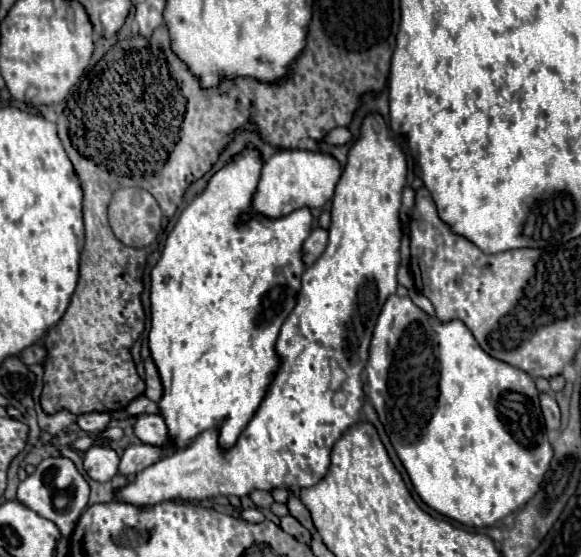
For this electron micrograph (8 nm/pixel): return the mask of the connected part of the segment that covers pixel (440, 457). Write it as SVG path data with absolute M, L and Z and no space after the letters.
M390 295L386 299L378 319L376 319L376 325L374 325L366 373L368 373L368 397L370 397L380 421L382 421L402 465L406 467L406 471L410 475L414 491L420 495L420 499L430 509L434 509L434 511L438 511L438 513L442 513L458 523L464 523L468 527L492 527L492 525L498 525L512 511L518 511L520 507L524 507L524 503L528 503L528 499L532 499L532 495L538 491L538 487L544 479L544 473L550 467L554 451L548 443L548 435L546 435L546 427L544 427L544 419L542 419L542 411L540 411L540 403L538 403L538 389L534 385L534 379L528 373L520 371L518 367L512 367L504 361L490 357L476 343L472 331L460 319L442 323L438 319L428 317L420 307L416 307L410 301L410 297Z

